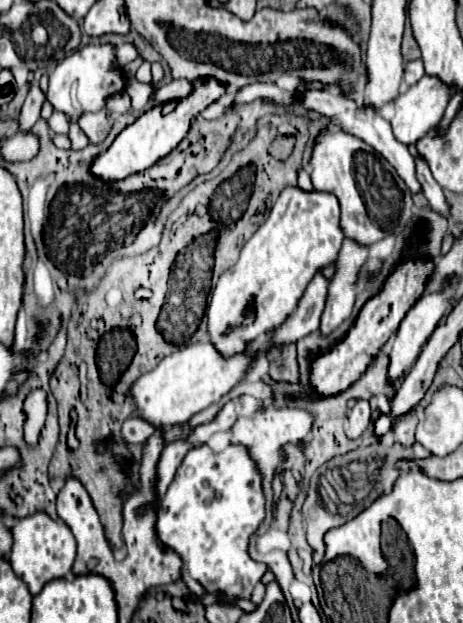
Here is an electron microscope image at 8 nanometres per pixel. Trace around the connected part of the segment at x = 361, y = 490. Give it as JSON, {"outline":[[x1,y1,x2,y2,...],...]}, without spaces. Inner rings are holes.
{"outline":[[372,443,364,449,354,449,346,455,334,457,316,469,316,473,310,479,306,501,302,505,304,531,306,531,308,545,314,549,314,563,322,561,324,533,332,527,348,523,350,519,360,515,366,507,370,507,374,499,378,499,382,493,388,493,400,475,400,471,394,465,398,459,404,457,414,457,414,455,410,449,404,449,398,443,390,447,382,443]]}

